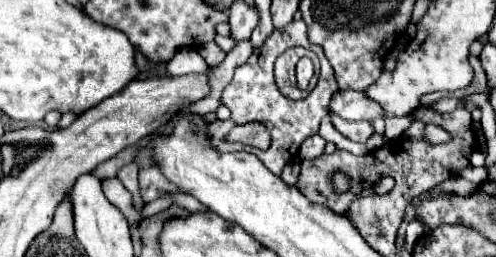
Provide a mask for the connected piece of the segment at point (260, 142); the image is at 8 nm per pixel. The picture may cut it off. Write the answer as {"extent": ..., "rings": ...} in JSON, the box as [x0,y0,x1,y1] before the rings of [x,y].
{"extent":[228,123,270,149],"rings":[[[246,123],[238,125],[228,133],[230,141],[242,141],[254,145],[258,149],[266,149],[270,145],[270,133],[264,129],[262,123]]]}

